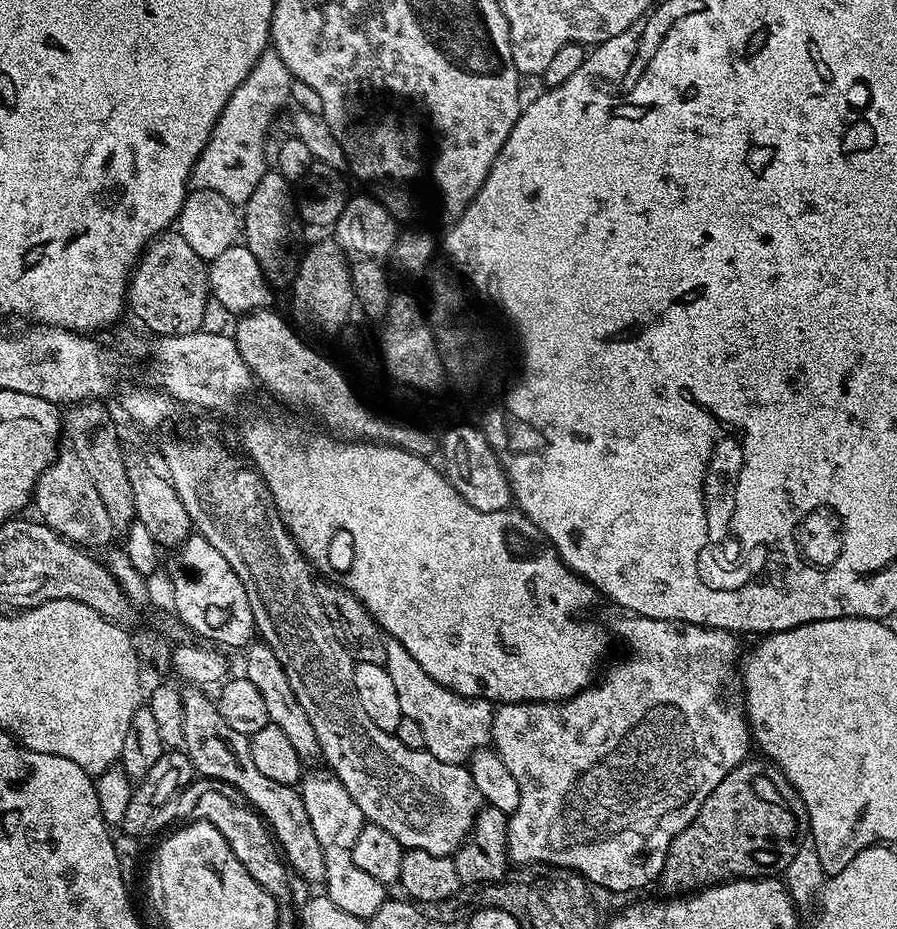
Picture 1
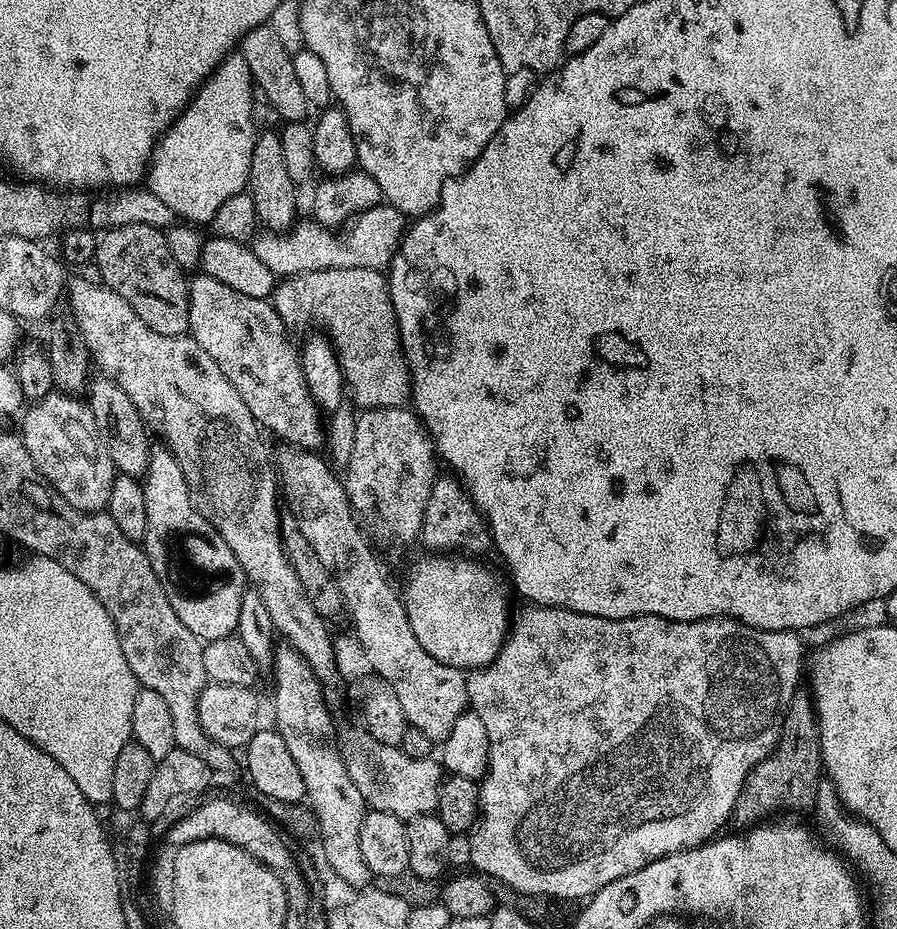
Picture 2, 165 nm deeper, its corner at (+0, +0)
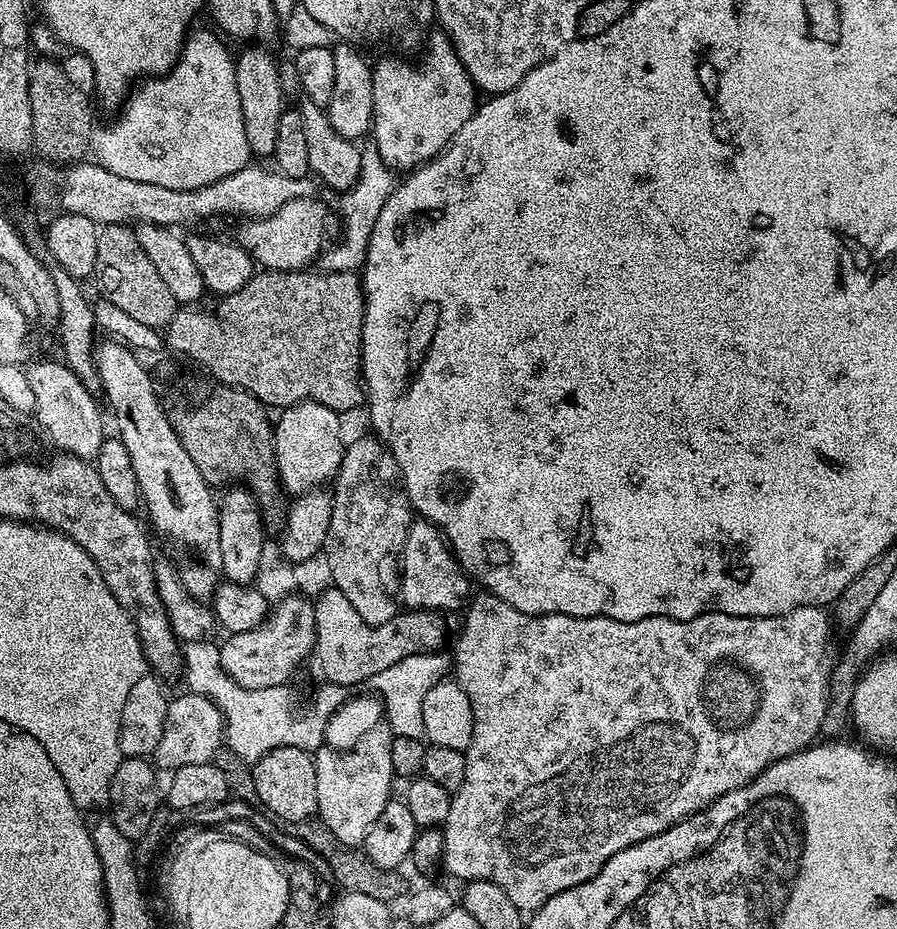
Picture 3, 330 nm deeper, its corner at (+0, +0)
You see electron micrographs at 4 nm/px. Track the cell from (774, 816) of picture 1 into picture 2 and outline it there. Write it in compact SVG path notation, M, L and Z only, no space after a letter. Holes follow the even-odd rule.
M800 686L797 687L796 693L792 696L792 701L790 702L790 706L786 710L786 714L784 715L784 721L782 722L782 730L780 731L780 740L776 743L776 748L769 754L765 760L762 762L758 762L758 766L754 766L754 770L750 770L750 774L746 778L746 782L742 786L742 790L738 794L738 802L736 803L736 807L734 809L734 820L735 823L740 823L744 825L740 826L756 826L761 823L760 820L763 816L768 816L771 812L780 812L783 808L808 808L811 809L813 805L816 803L816 787L818 786L818 782L822 778L822 761L820 759L820 723L818 722L818 718L816 717L816 702L812 698L811 691L807 687Z

